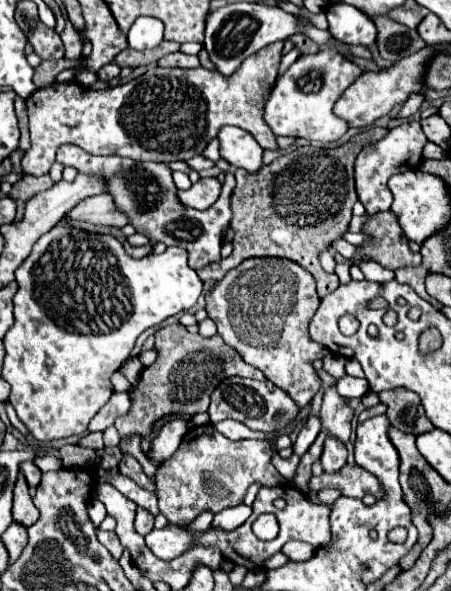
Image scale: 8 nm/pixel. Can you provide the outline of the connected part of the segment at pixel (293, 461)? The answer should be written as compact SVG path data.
M270 440L269 442L273 449L272 465L276 467L276 471L278 471L278 473L280 473L280 475L282 475L286 481L294 479L294 475L296 475L296 469L298 469L298 463L300 463L300 458L296 454L293 454L288 459L280 457L275 446L275 440Z

